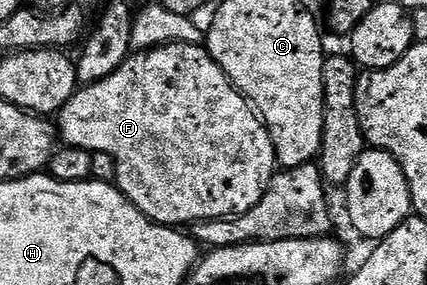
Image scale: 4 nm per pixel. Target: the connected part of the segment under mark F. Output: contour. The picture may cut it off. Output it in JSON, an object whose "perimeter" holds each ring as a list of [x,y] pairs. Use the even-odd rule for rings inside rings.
{"perimeter":[[[176,41],[164,45],[156,45],[145,50],[147,53],[131,52],[126,61],[112,75],[100,79],[91,85],[82,85],[69,99],[68,103],[56,114],[56,133],[62,137],[71,149],[86,149],[90,153],[112,155],[116,162],[116,187],[123,193],[145,217],[157,221],[160,225],[171,227],[190,227],[200,221],[214,221],[218,217],[241,217],[264,195],[270,186],[270,180],[276,172],[274,144],[270,133],[262,123],[262,118],[252,108],[249,101],[235,89],[234,84],[226,78],[226,73],[210,58],[210,53],[198,43]]]}

